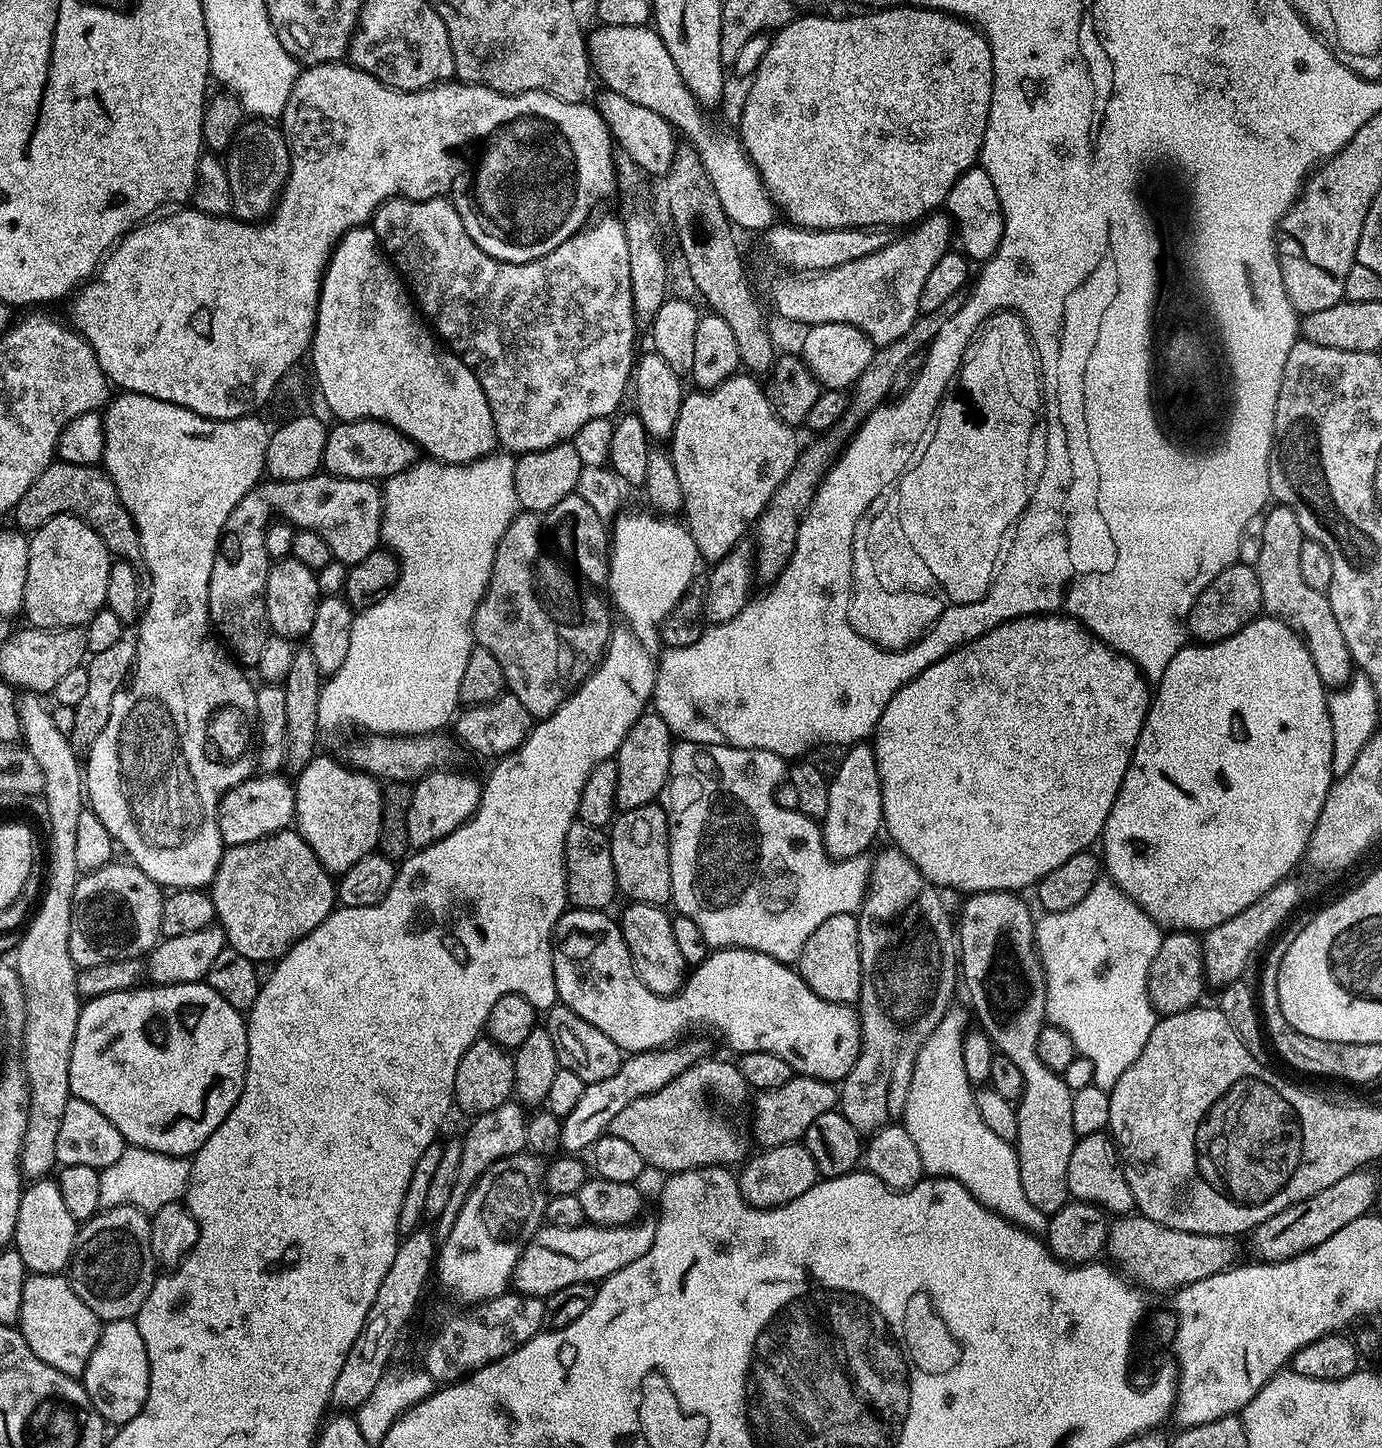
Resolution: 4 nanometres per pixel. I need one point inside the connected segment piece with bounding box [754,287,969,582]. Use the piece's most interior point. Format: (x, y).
(776, 529)

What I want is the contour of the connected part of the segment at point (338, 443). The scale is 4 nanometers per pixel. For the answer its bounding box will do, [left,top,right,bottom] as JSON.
[322,420,417,482]

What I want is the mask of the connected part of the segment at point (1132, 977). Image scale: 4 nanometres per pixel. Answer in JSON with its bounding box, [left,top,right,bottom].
[1036,878,1162,1090]

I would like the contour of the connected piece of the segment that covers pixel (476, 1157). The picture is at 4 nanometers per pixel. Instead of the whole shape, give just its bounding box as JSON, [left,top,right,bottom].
[434,1102,528,1238]

